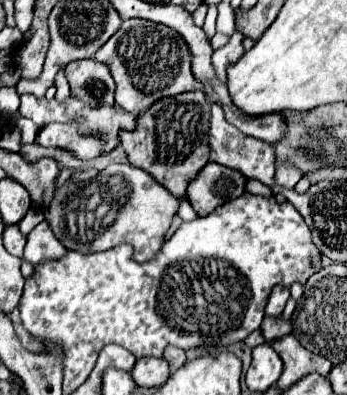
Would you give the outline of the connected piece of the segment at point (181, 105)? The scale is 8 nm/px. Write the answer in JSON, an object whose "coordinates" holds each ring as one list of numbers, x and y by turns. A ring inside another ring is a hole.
{"coordinates":[[203,90,185,92,177,98,163,98,151,104,143,114,137,116,135,130,121,130,121,146,125,148,129,162,149,172,161,186,171,190,175,196,183,196,189,182,209,162,209,100]]}

